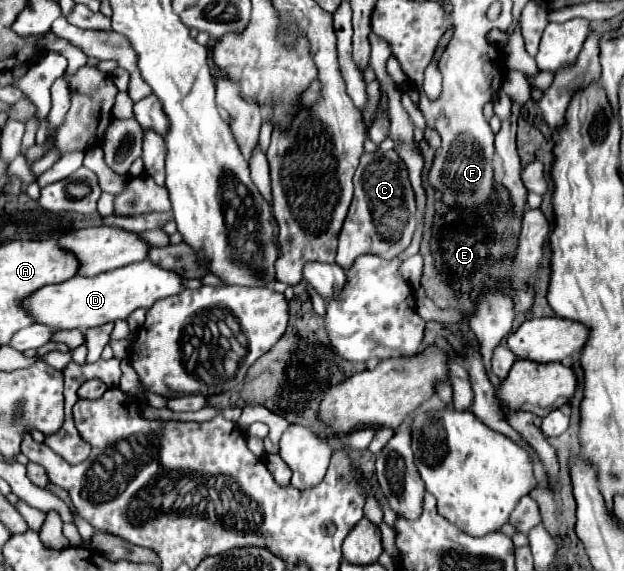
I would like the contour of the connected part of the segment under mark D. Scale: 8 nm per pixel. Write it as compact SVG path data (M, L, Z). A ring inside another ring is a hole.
M151 260L129 264L111 272L103 272L97 276L73 276L67 282L43 286L37 294L31 294L25 300L29 314L33 314L35 322L47 324L59 330L71 328L93 328L107 322L127 320L133 310L145 308L149 310L159 298L175 296L185 290L185 278L173 270L165 270Z

